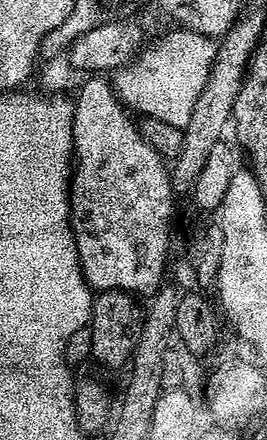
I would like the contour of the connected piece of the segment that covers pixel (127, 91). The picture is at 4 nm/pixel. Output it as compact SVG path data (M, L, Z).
M176 26L171 30L119 69L114 76L114 87L125 109L140 112L141 117L162 118L162 122L184 129L194 114L194 102L198 102L202 86L206 86L210 66L216 58L217 41L188 28Z

